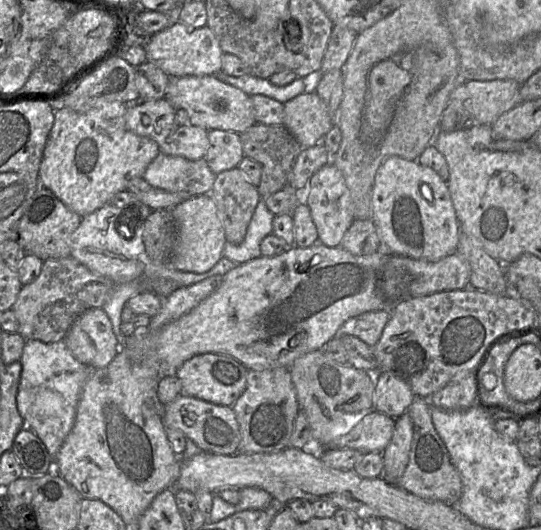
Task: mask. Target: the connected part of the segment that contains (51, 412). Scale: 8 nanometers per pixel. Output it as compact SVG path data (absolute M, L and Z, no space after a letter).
M26 340L20 362L22 371L16 398L18 411L25 425L42 440L55 460L74 425L82 387L93 369L75 359L64 340L54 343Z

